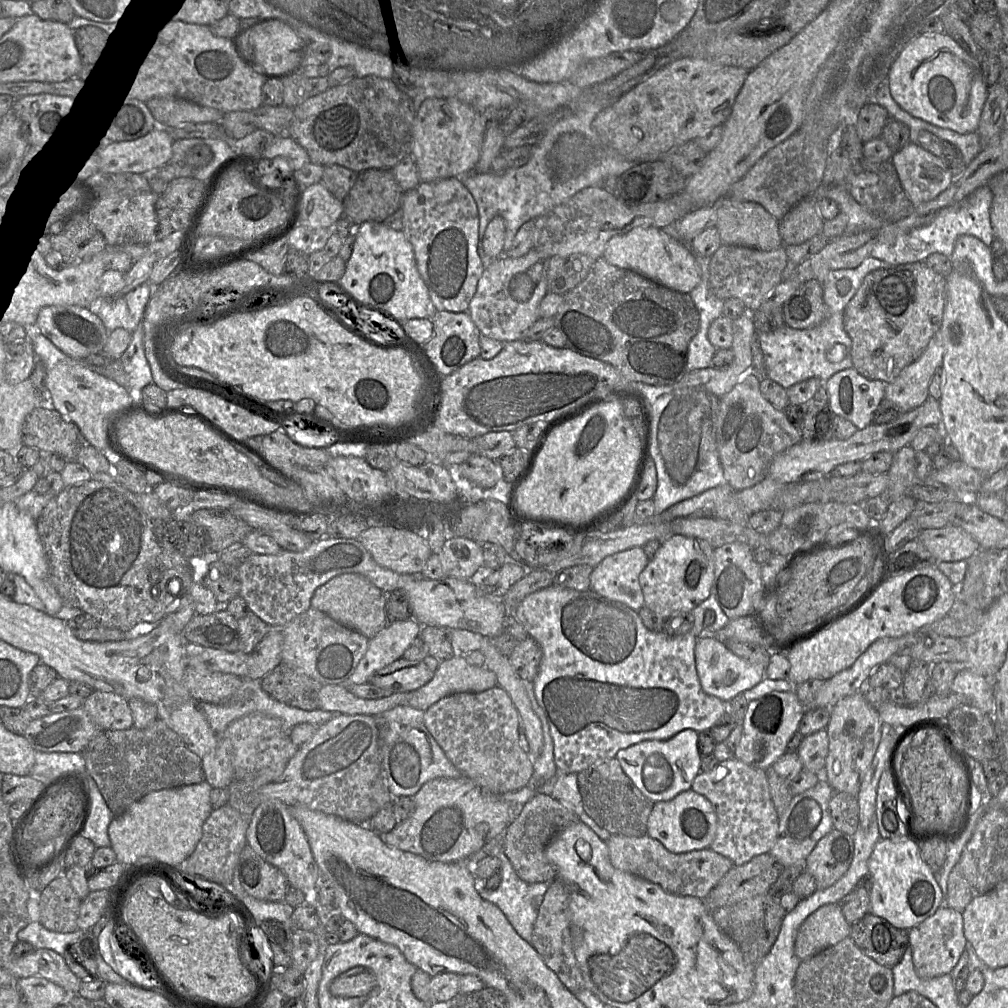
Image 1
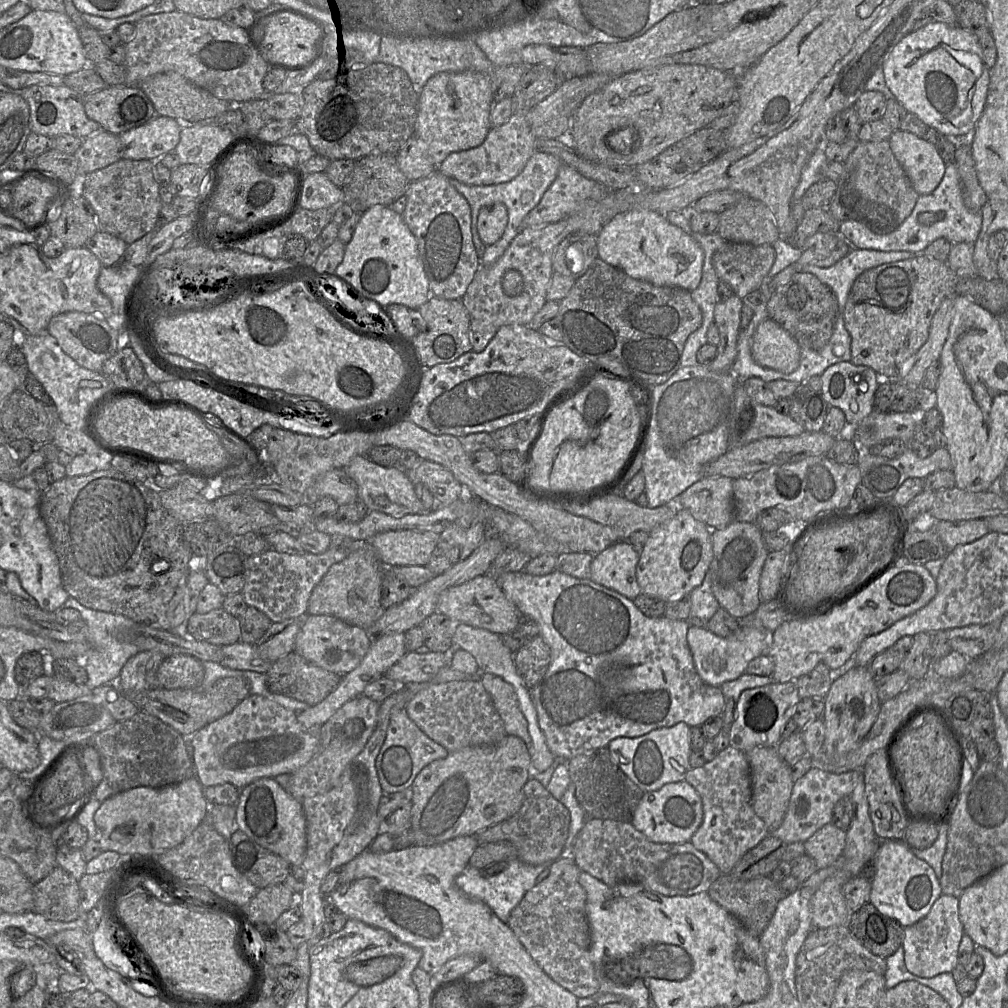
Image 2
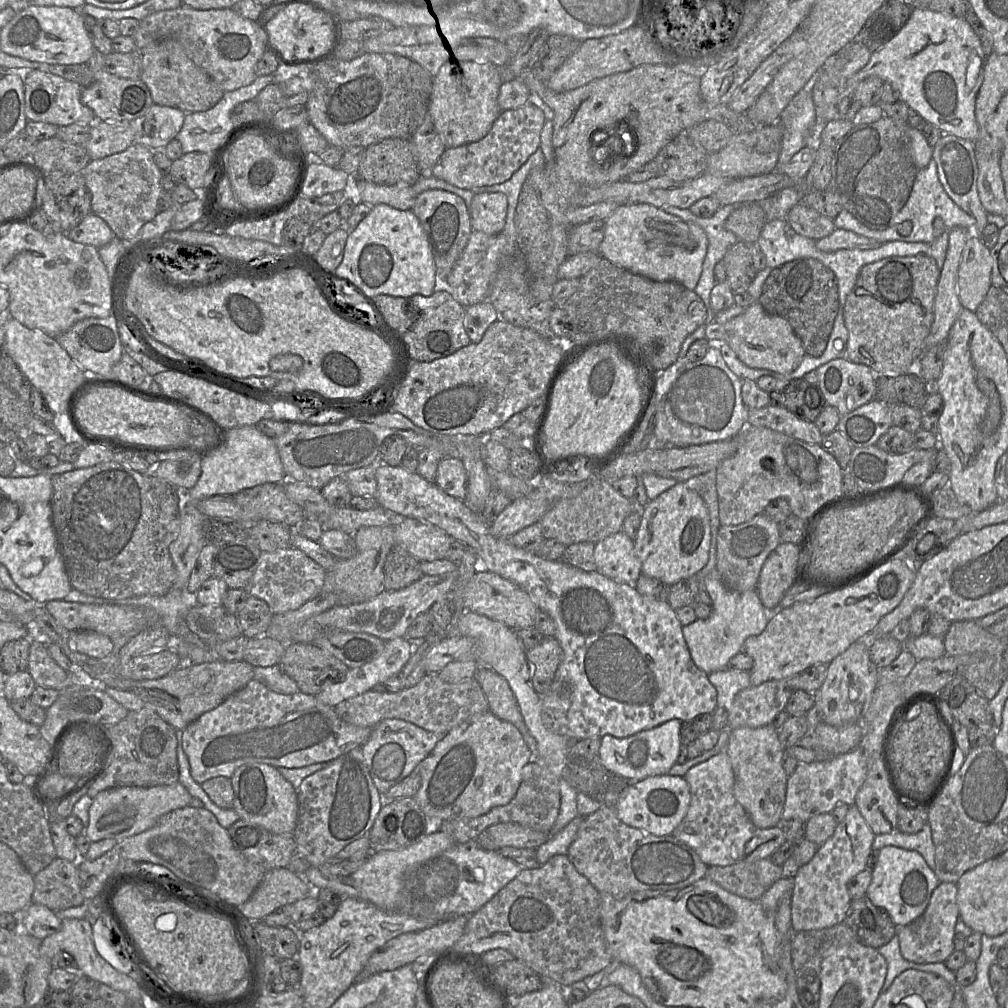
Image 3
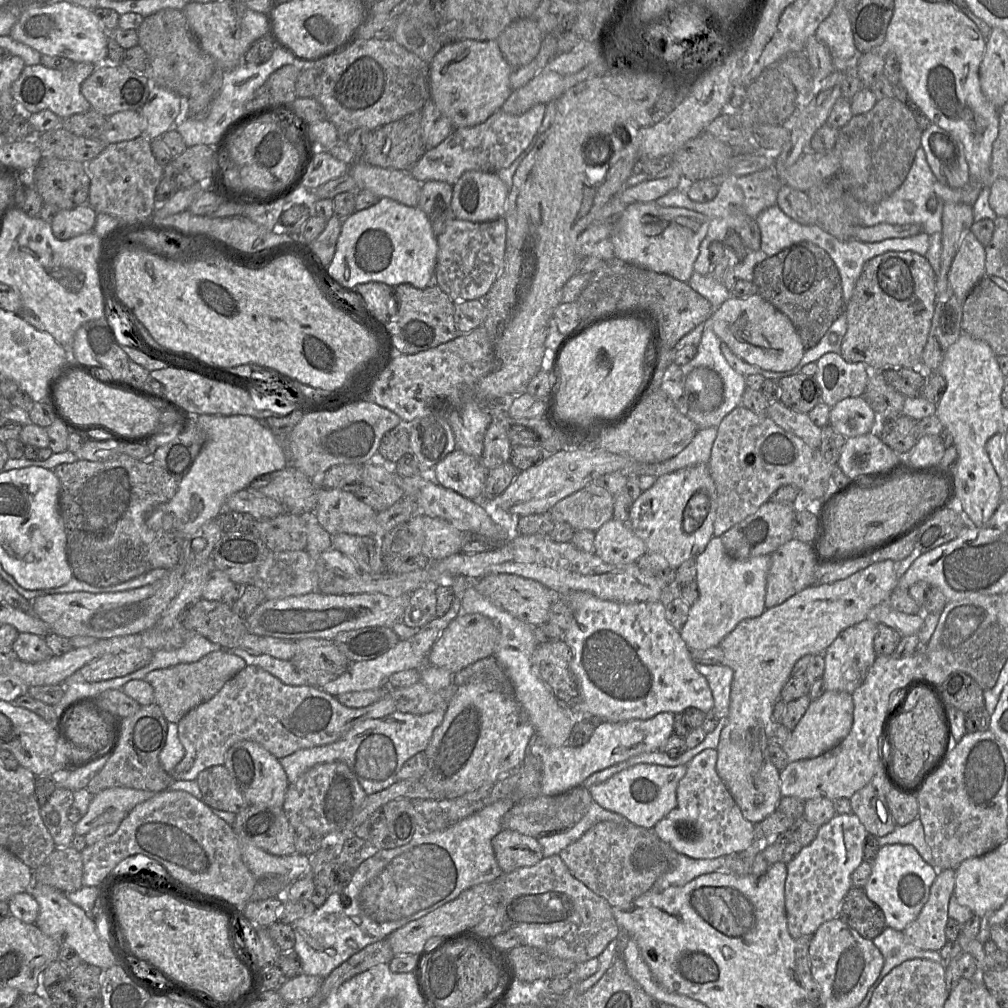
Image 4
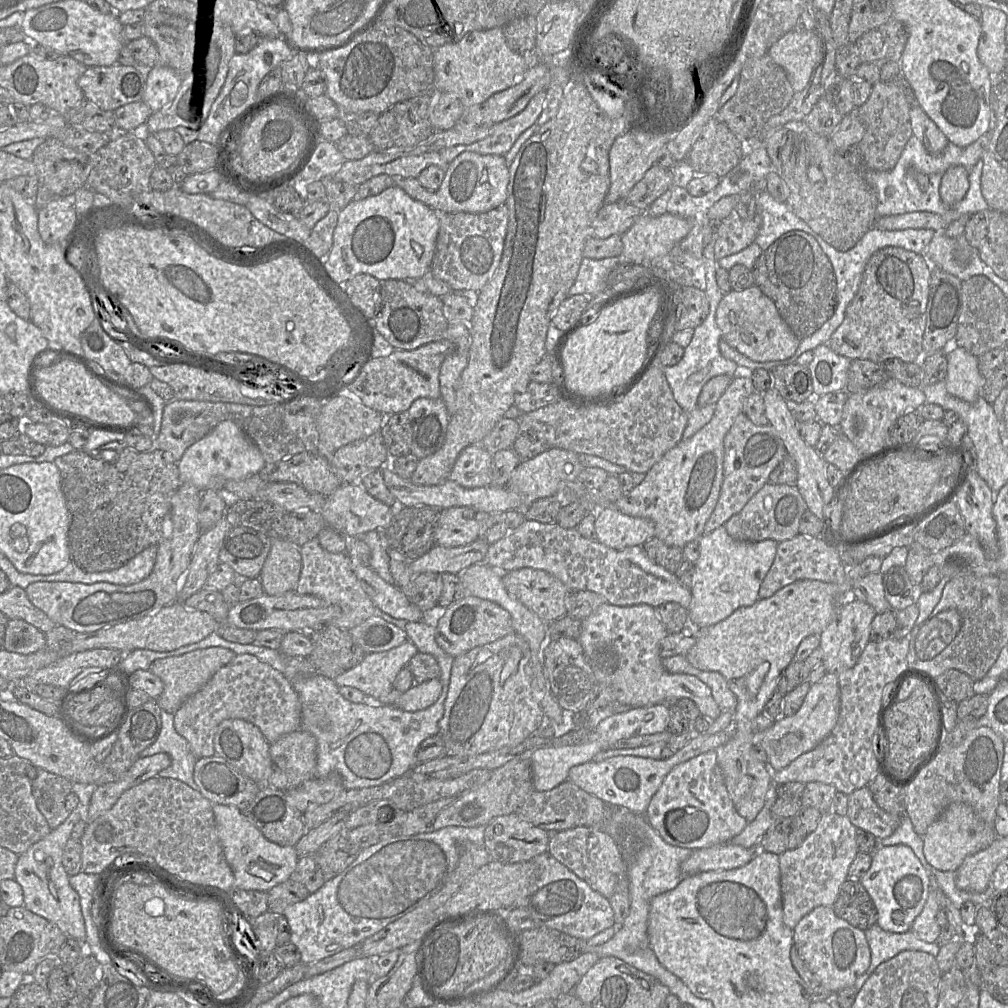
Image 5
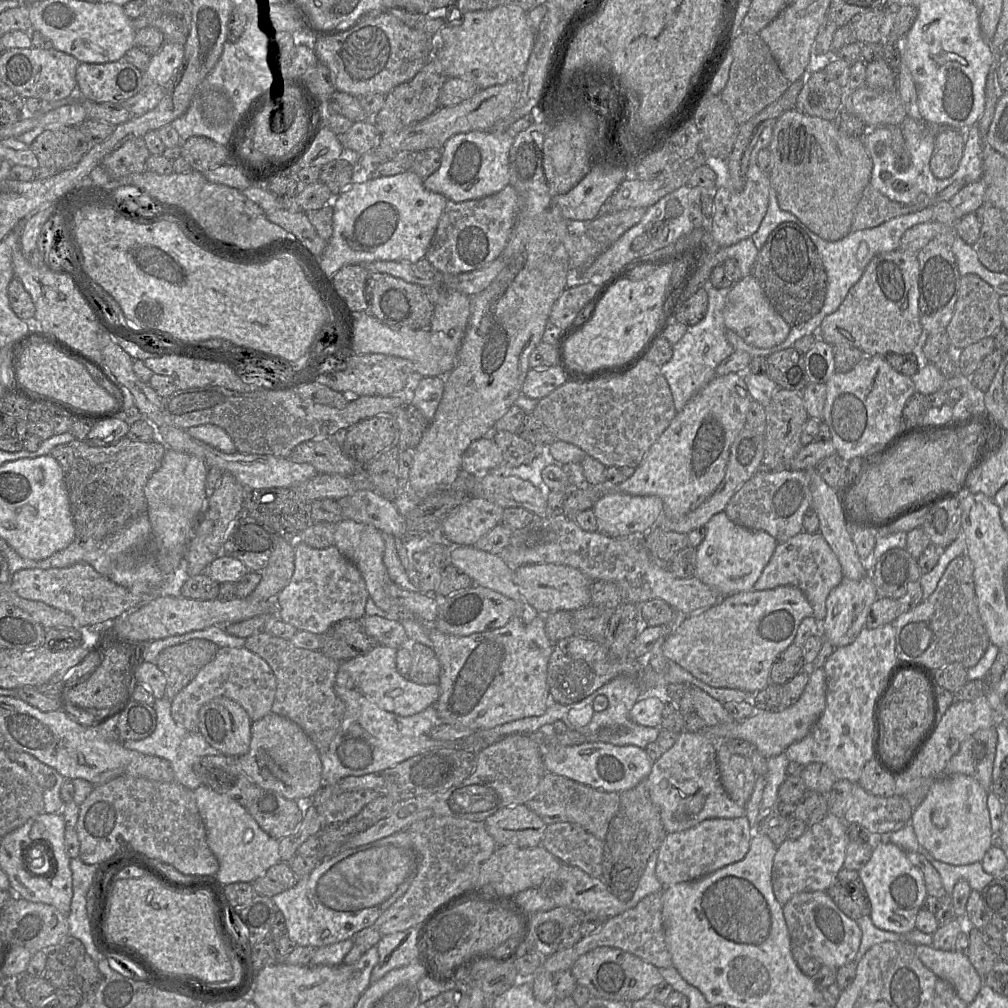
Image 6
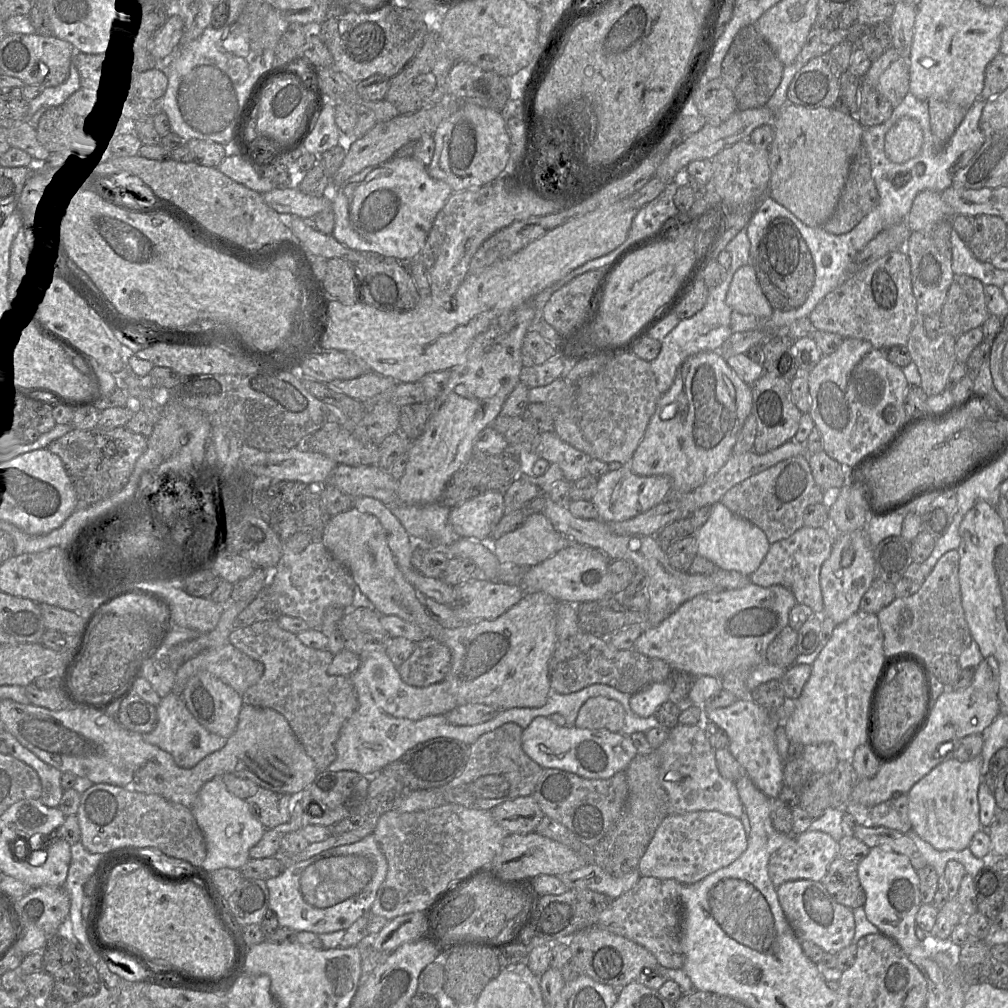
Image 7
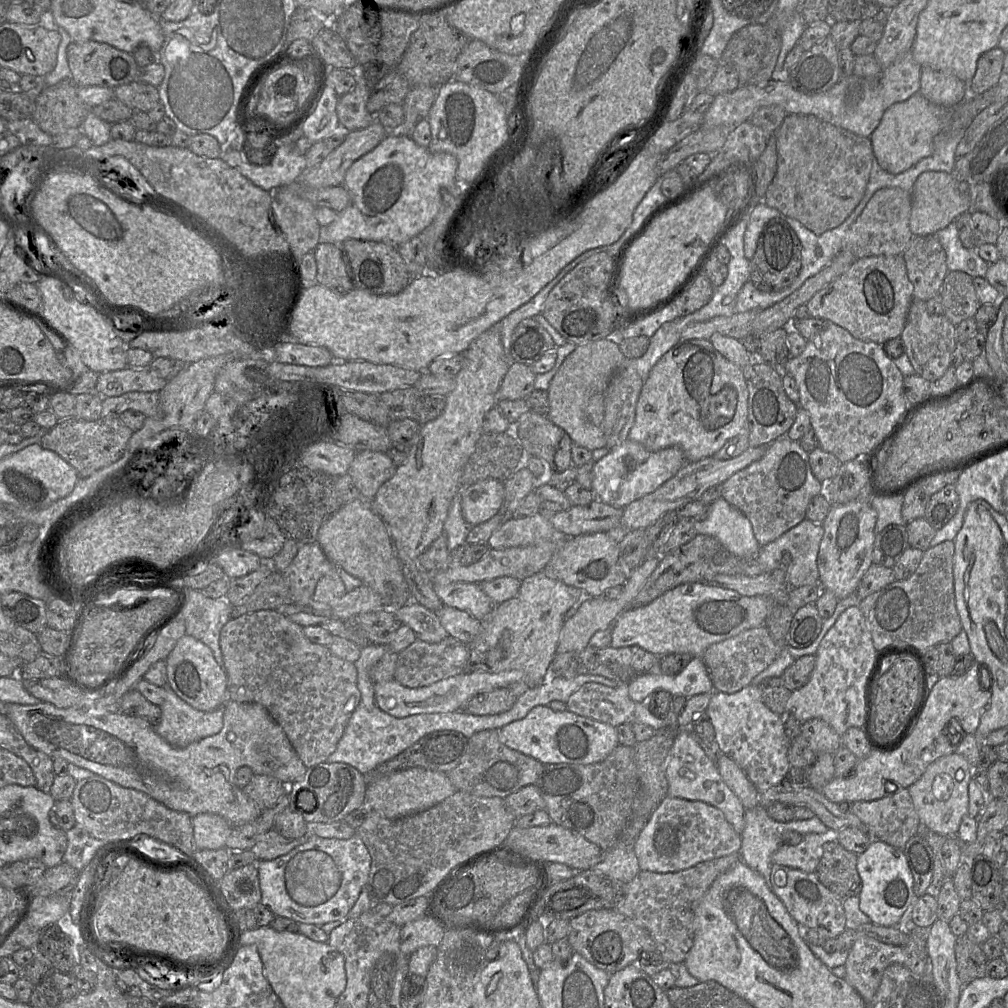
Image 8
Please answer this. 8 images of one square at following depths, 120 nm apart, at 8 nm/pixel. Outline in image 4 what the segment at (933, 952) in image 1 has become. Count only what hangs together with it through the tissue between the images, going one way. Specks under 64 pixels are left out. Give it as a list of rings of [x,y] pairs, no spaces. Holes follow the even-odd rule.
[[[938,870],[938,874],[930,887],[930,894],[918,917],[904,930],[906,940],[922,950],[939,951],[947,942],[945,927],[949,918],[948,905],[955,889],[955,870]]]

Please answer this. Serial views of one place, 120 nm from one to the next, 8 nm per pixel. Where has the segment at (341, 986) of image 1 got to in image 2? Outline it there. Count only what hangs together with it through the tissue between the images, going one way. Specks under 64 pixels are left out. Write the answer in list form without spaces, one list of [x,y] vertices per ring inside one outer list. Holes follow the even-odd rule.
[[[388,955],[355,962],[346,969],[346,978],[359,987],[378,984],[394,975],[402,966],[403,959]]]

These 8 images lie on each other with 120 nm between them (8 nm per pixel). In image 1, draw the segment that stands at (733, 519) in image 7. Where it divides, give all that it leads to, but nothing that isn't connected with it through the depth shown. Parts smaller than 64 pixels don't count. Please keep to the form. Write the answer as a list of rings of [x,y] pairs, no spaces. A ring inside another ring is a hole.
[[[698,637],[696,639],[694,656],[697,675],[703,691],[726,703],[738,694],[753,688],[766,677],[763,666],[754,666],[746,662],[712,637]]]

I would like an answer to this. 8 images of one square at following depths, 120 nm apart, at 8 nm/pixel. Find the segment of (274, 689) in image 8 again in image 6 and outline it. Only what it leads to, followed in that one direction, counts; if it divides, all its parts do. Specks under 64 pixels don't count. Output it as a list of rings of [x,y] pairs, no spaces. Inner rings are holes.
[[[266,631],[246,638],[244,647],[263,658],[276,677],[277,689],[272,712],[299,725],[321,756],[321,752],[328,748],[337,734],[345,712],[345,705],[335,691],[340,663],[320,650],[297,648],[289,640],[273,636]]]

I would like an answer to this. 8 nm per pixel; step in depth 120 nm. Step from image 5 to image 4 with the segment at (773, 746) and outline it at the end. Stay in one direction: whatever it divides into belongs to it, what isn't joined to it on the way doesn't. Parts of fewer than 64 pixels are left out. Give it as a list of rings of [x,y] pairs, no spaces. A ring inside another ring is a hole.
[[[827,691],[812,700],[789,738],[782,746],[790,763],[816,758],[838,745],[850,732],[853,723],[853,700],[847,692]]]

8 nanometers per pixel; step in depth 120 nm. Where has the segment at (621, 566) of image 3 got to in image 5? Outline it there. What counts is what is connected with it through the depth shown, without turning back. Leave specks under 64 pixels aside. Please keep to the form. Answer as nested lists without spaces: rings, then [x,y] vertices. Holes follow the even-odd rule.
[[[613,505],[598,510],[595,529],[597,540],[616,550],[642,546],[655,536],[655,527],[651,520],[626,515]]]

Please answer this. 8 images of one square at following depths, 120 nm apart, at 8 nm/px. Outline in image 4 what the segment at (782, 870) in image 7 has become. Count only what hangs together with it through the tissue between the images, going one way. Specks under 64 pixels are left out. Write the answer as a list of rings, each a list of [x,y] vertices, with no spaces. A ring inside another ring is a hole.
[[[836,814],[818,828],[816,838],[786,864],[785,910],[787,928],[796,940],[813,935],[825,922],[838,918],[845,895],[852,887],[852,873],[862,863],[868,832],[854,814]]]

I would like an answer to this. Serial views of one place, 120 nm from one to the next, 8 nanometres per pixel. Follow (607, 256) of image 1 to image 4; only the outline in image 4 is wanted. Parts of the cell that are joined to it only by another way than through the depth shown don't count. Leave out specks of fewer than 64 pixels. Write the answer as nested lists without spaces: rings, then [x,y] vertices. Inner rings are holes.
[[[639,202],[628,205],[613,226],[612,243],[614,256],[625,262],[670,275],[688,283],[695,272],[694,263],[699,255],[700,244],[708,233],[710,219],[698,212],[677,207],[662,207],[655,202]]]

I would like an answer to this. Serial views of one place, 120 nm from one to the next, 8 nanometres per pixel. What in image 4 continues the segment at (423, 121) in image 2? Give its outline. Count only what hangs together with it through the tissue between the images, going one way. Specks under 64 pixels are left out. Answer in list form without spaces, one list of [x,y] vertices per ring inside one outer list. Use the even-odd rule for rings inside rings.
[[[466,39],[448,43],[435,54],[429,63],[429,70],[431,99],[452,123],[453,130],[483,123],[501,109],[513,91],[510,76],[514,69],[503,56],[497,40]]]

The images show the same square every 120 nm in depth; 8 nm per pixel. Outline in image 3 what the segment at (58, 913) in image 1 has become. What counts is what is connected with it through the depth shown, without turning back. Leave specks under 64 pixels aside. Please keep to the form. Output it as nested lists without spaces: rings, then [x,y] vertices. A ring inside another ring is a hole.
[[[56,857],[33,879],[32,902],[53,912],[77,907],[86,901],[79,885],[77,863]]]

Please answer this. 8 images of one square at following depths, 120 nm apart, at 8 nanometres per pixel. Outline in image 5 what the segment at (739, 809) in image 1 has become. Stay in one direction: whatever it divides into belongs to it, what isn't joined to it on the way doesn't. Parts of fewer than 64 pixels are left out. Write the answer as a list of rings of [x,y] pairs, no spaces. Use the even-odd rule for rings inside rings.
[[[715,750],[675,766],[652,797],[646,819],[665,842],[691,850],[729,843],[748,824],[733,806]]]

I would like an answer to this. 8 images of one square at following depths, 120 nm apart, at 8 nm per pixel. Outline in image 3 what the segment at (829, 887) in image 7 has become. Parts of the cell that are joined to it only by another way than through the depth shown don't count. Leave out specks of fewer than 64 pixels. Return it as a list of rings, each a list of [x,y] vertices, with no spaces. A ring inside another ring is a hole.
[[[866,895],[851,899],[846,917],[840,924],[845,924],[861,943],[875,949],[886,945],[897,934],[897,925],[889,913],[875,906]]]

